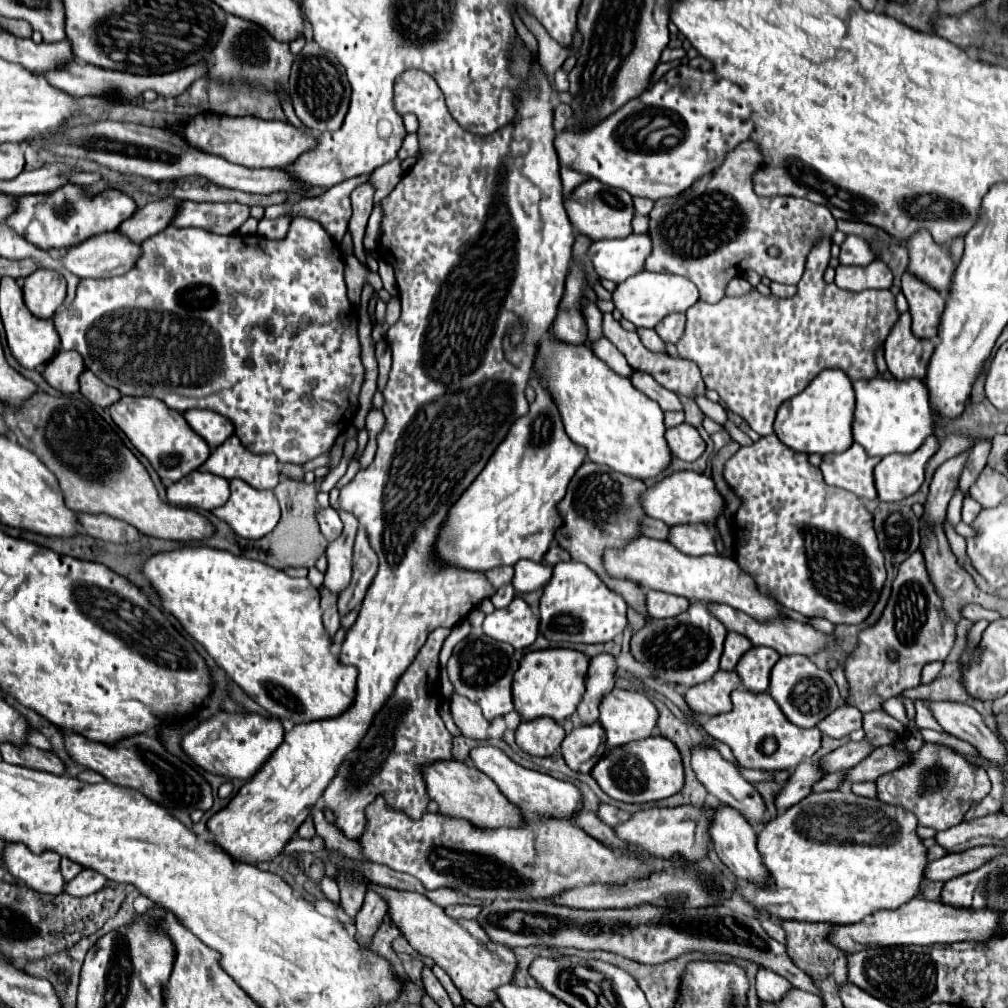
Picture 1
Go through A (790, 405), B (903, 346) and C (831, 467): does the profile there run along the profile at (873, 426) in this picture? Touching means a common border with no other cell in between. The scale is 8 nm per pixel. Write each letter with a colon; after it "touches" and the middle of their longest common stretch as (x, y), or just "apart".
A: touches (854, 411)
B: touches (909, 377)
C: touches (866, 450)

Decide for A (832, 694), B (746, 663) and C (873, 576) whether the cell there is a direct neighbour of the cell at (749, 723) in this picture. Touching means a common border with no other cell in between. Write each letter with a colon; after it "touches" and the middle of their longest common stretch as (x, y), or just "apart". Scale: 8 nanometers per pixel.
A: touches (785, 715)
B: touches (751, 691)
C: apart

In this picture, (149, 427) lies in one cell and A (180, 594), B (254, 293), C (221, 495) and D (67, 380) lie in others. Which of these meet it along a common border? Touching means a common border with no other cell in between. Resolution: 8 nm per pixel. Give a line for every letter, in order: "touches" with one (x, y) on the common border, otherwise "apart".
A: apart
B: touches (154, 397)
C: touches (188, 473)
D: apart

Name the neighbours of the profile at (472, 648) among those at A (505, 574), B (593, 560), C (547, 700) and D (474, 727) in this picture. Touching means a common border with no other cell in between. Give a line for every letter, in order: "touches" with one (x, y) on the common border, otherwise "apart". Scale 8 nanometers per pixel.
A: apart
B: apart
C: touches (511, 686)
D: touches (474, 703)

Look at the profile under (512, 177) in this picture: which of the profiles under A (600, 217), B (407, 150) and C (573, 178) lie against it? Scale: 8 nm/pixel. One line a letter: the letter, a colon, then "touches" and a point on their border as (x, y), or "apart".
A: touches (568, 216)
B: touches (418, 141)
C: touches (561, 181)

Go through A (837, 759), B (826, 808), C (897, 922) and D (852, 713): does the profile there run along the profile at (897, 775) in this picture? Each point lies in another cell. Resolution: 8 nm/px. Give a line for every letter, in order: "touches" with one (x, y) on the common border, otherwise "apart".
A: apart
B: touches (900, 808)
C: apart
D: apart

